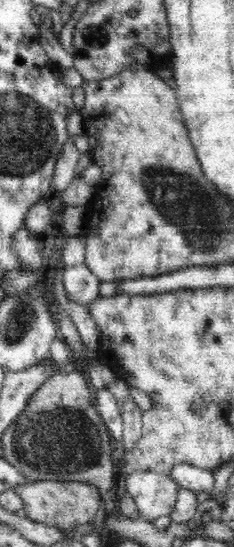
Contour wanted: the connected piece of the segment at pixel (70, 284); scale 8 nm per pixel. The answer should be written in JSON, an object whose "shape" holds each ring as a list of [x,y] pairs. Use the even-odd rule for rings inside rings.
{"shape":[[[85,264],[63,267],[62,284],[70,302],[86,305],[99,295],[101,280]]]}

